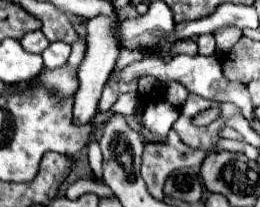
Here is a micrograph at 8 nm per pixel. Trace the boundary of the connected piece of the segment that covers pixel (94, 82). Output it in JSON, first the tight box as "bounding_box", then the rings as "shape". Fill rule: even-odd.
{"bounding_box":[74,17,120,125],"shape":[[[94,17],[94,19],[90,19],[86,23],[88,49],[86,49],[86,57],[84,57],[84,61],[80,65],[80,71],[78,71],[80,89],[78,89],[76,97],[74,97],[74,125],[86,125],[98,113],[98,101],[100,101],[102,89],[106,85],[108,73],[116,65],[118,51],[120,51],[120,43],[116,41],[116,31],[114,31],[116,25],[118,25],[118,19],[112,21],[112,17]]]}

